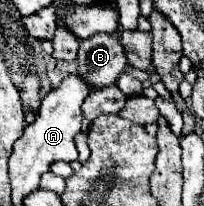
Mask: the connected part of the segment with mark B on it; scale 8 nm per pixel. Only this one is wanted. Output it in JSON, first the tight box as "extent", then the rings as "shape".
{"extent":[78,25,128,87],"shape":[[[118,25],[114,33],[96,33],[80,41],[78,73],[86,73],[86,79],[94,81],[94,87],[114,83],[128,65],[120,31],[124,31],[122,25]]]}

